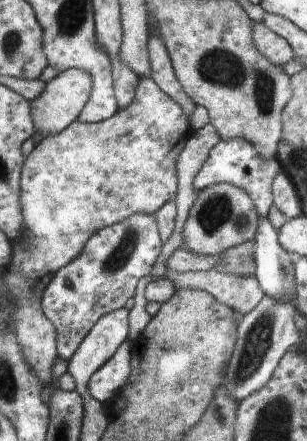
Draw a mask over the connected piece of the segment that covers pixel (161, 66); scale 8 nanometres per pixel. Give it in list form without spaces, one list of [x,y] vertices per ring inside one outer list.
[[[149,33],[148,57],[152,67],[151,78],[156,81],[161,91],[180,105],[181,111],[184,111],[186,119],[190,121],[191,113],[197,107],[196,103],[181,88],[164,40],[157,33]]]

